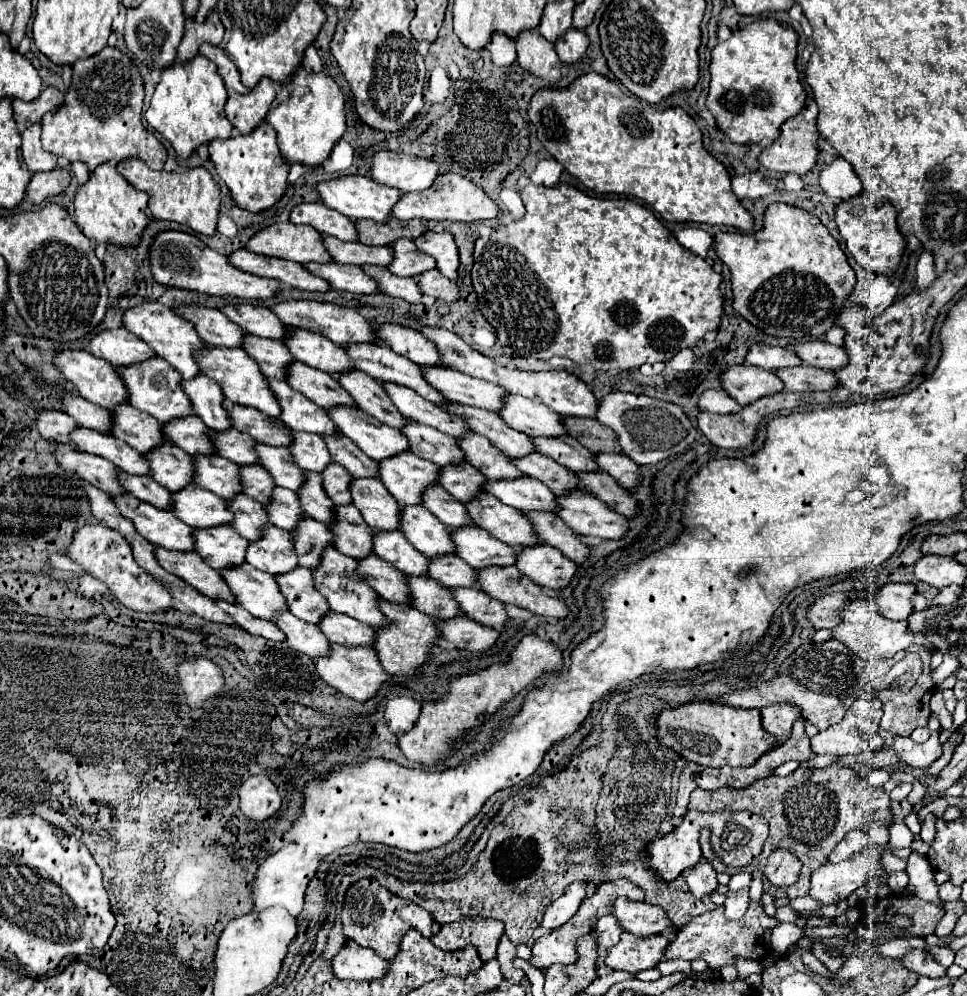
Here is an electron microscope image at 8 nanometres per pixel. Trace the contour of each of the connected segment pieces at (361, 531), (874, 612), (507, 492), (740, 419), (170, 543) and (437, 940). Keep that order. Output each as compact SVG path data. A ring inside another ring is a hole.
M354 504L336 508L336 520L330 530L334 534L334 548L342 554L356 560L372 554L374 530L364 522L360 510Z
M868 600L848 602L848 606L844 606L844 610L840 612L840 618L844 620L844 624L840 624L832 630L834 638L844 642L860 658L890 658L890 654L896 654L898 650L908 648L912 644L920 644L930 652L934 650L932 642L928 642L922 634L914 634L908 630L908 622L894 622L894 620L884 618L878 612L878 606L870 604Z
M522 476L516 480L488 480L488 486L484 490L488 490L488 494L494 494L500 502L522 512L560 510L554 492L540 480L534 480L530 476Z
M782 390L780 394L772 394L772 398L760 398L758 402L754 402L752 406L744 406L740 414L710 414L710 412L700 412L698 414L698 428L702 430L702 434L714 444L714 446L720 446L720 448L726 448L726 450L738 450L738 448L746 448L748 444L754 442L756 438L756 432L758 432L758 426L760 422L772 414L772 412L780 412L780 410L788 410L788 408L796 408L800 404L802 396L800 394L794 394L794 392L786 392Z
M122 494L122 498L112 498L118 506L118 510L130 518L136 526L136 530L150 540L154 546L166 548L166 550L178 550L178 552L194 552L194 528L180 522L172 512L154 508L148 502L138 500L132 494Z
M464 920L452 926L442 926L440 932L434 934L430 940L440 950L462 950L468 944L472 944L482 960L492 960L496 958L496 946L502 934L504 934L502 922Z

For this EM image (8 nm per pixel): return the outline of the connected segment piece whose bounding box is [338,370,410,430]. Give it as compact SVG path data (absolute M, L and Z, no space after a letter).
M352 370L352 374L346 374L344 378L338 378L340 384L356 398L356 404L366 414L378 418L380 422L392 426L392 428L404 428L410 420L398 412L398 408L392 404L388 394L384 392L382 384L368 374L360 370Z

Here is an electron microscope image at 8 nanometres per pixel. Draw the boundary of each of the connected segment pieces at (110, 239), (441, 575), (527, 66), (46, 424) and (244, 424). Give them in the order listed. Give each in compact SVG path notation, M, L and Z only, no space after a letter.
M98 166L86 184L82 184L76 192L76 224L82 234L94 242L114 244L114 246L136 246L148 226L148 194L140 190L132 190L128 182L116 172L114 166Z
M458 556L432 558L430 570L428 570L428 576L446 588L474 588L476 574L478 570L468 566Z
M532 30L532 34L524 34L524 38L516 42L516 48L518 66L522 70L548 80L550 84L556 84L562 78L562 64L558 60L554 44L548 44L538 34L538 30Z
M56 410L38 412L36 428L44 440L56 442L56 444L66 444L72 450L78 450L78 446L70 440L70 432L74 428L78 428L78 422L72 416L68 416L66 412L56 412Z
M224 400L224 408L230 412L234 428L248 432L256 442L262 442L268 446L282 446L282 448L292 446L294 436L284 426L284 422L272 420L270 416L262 414L260 410L240 406L240 404L234 404L230 400Z

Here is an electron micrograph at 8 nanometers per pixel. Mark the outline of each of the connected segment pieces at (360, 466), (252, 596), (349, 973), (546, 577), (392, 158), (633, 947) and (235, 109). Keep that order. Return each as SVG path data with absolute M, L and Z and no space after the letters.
M324 438L334 462L340 462L354 478L378 478L378 462L372 462L350 438Z
M250 564L236 566L236 570L222 570L220 574L232 588L236 602L252 616L276 622L276 614L288 610L286 598L272 574L260 572Z
M344 946L332 960L334 976L340 980L380 980L388 974L390 962L380 958L370 948Z
M548 544L520 548L516 566L526 578L548 590L566 588L578 570L576 562Z
M380 150L372 160L372 176L376 182L398 188L404 192L420 192L428 190L436 176L438 164L426 158L410 156L404 152Z
M624 932L620 942L608 950L606 966L612 970L626 970L626 972L640 972L658 966L666 948L668 936L656 934L652 938L636 938L630 932Z
M262 78L256 88L252 88L246 96L228 94L226 102L226 118L240 134L250 134L268 114L272 100L276 98L274 82L270 78Z

